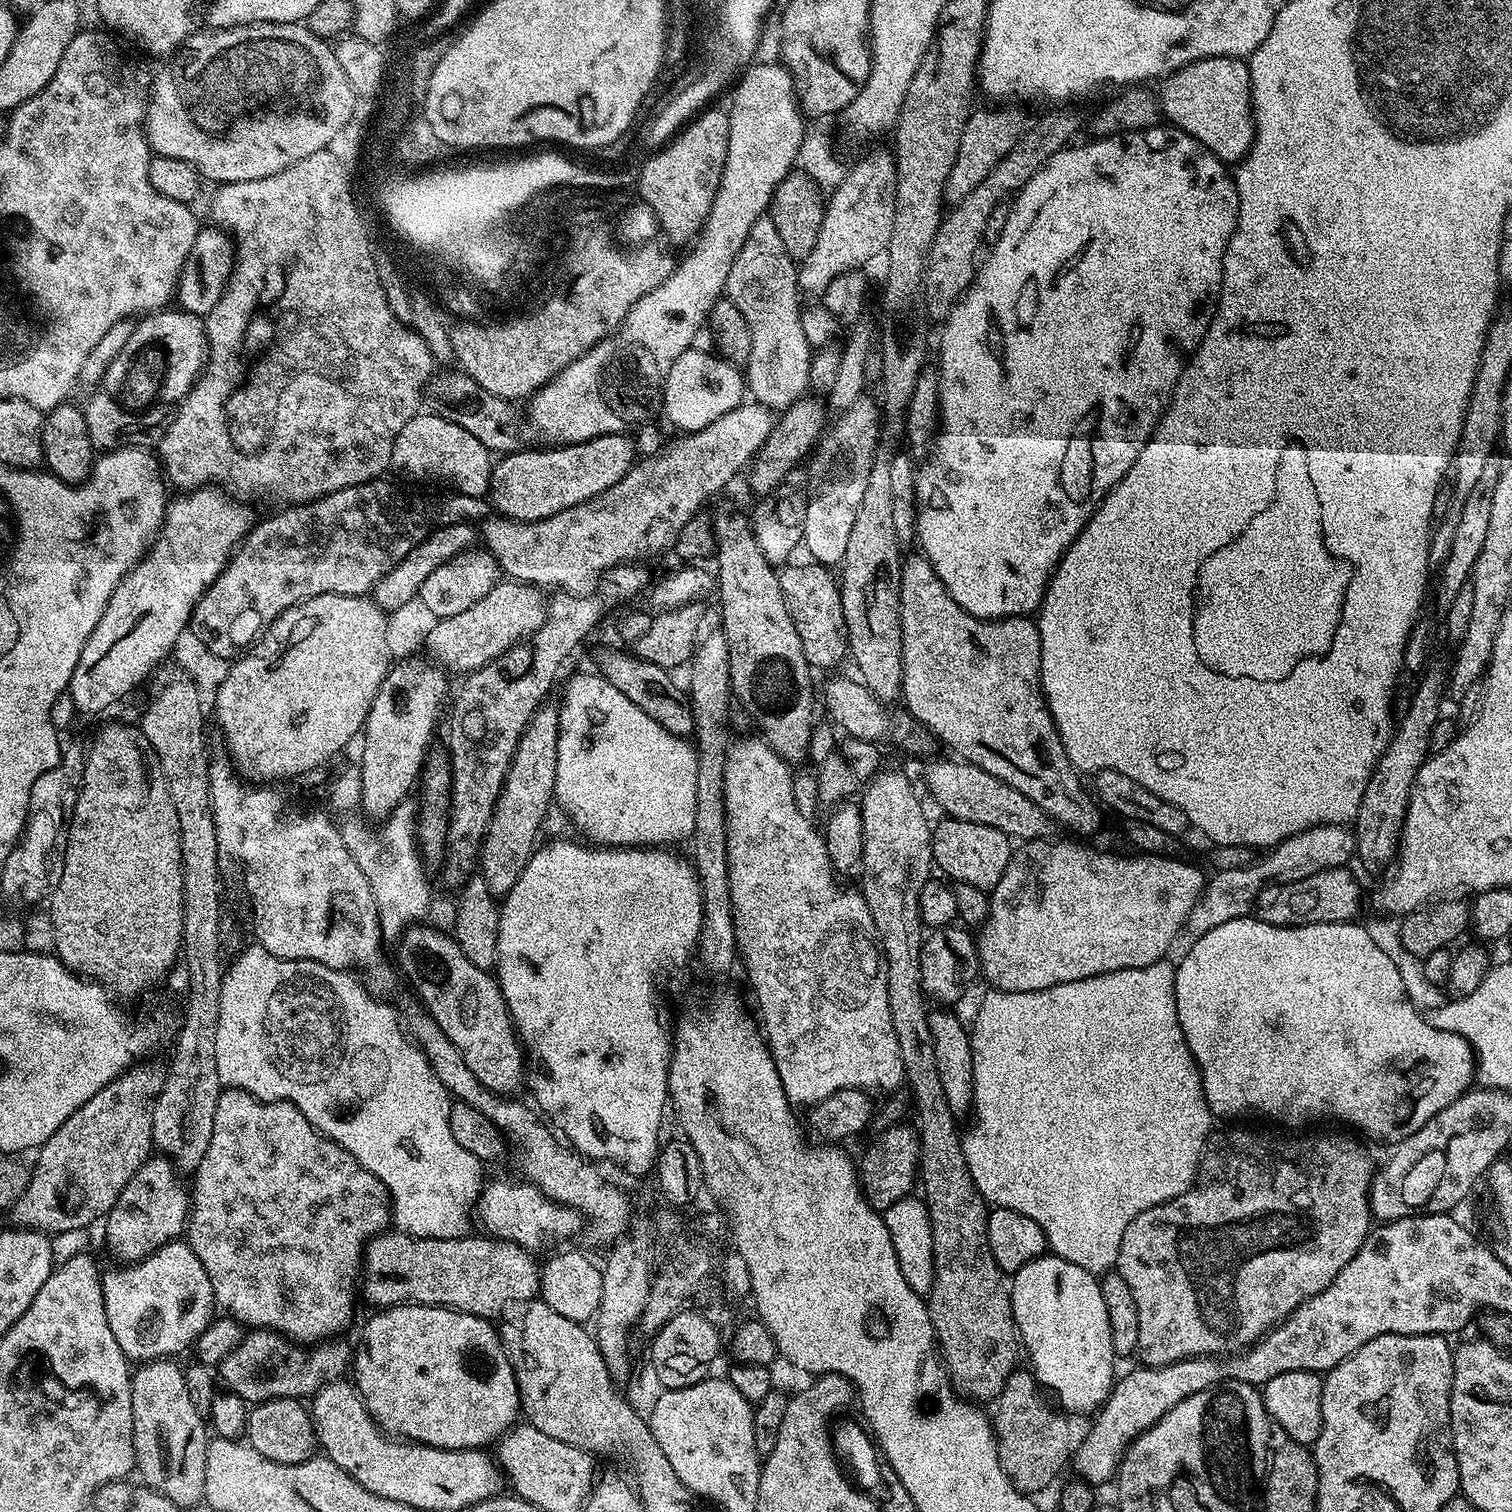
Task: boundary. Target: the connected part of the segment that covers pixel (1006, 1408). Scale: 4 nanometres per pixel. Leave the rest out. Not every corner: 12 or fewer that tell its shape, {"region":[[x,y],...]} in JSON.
{"region":[[1031,1371],[994,1401],[996,1449],[1019,1492],[1042,1491],[1074,1452],[1069,1417]]}

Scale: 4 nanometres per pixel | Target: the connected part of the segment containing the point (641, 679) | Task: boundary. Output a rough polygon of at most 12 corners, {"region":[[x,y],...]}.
{"region":[[604,652],[598,672],[668,732],[693,735],[669,669]]}

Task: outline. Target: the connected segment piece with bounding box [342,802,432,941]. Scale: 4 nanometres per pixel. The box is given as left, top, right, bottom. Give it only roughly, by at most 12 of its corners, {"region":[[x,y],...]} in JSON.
{"region":[[399,804],[377,832],[343,825],[372,887],[385,941],[432,904],[418,808]]}

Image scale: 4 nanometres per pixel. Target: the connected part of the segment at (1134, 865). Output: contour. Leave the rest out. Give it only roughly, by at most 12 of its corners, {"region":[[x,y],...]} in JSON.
{"region":[[1059,838],[1013,851],[979,925],[997,992],[1150,966],[1203,876]]}

